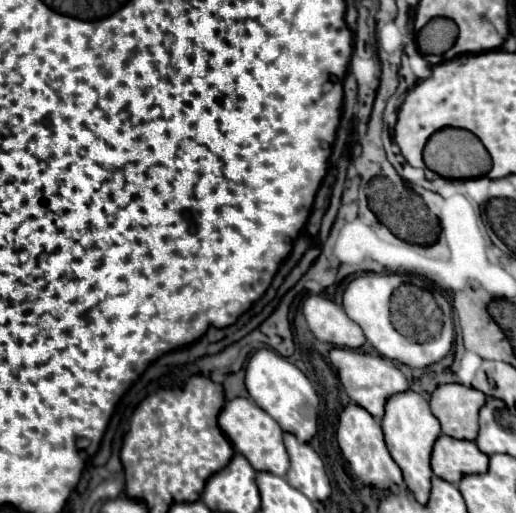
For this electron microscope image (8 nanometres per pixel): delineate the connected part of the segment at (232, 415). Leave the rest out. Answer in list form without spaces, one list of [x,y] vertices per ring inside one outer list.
[[[237,397],[229,403],[225,403],[225,407],[219,415],[219,427],[231,441],[233,449],[237,453],[241,453],[251,463],[251,467],[255,467],[255,471],[269,471],[279,477],[283,477],[287,473],[289,455],[283,445],[283,431],[281,431],[279,423],[269,413],[265,413],[257,403],[245,399],[245,397]]]

